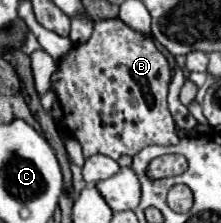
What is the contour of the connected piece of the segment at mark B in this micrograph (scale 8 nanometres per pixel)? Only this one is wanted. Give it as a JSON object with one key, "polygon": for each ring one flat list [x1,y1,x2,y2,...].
{"polygon":[[121,19,95,23,93,35,81,45,73,45,67,55,57,63,51,75,51,87,59,97,63,109,63,121,73,139,79,141,83,157,103,153,111,159,121,155,135,155,147,145,175,145,179,141,177,127,167,107,167,89,171,81,171,67,165,55,155,47,149,35,137,33]]}

